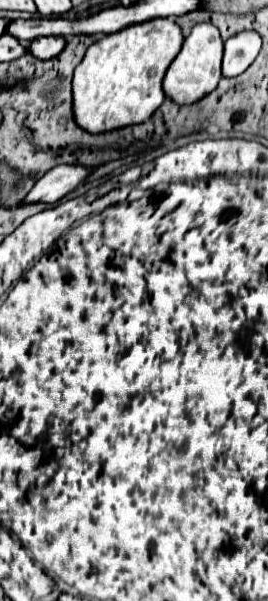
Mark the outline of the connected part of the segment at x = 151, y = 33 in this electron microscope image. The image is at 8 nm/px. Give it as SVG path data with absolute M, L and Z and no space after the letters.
M172 18L132 24L94 42L84 60L76 66L72 80L72 112L78 126L84 126L90 134L104 134L150 120L166 98L162 92L162 78L180 52L182 42L182 30Z

